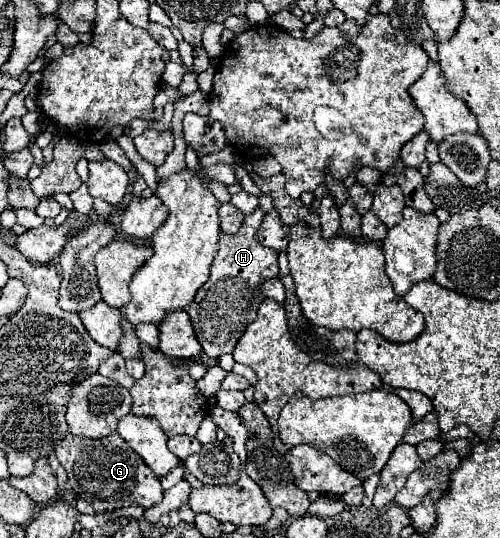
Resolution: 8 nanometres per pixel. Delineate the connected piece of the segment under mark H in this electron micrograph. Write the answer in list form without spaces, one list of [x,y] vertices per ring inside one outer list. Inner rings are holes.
[[[256,208],[254,214],[244,218],[240,230],[234,236],[220,234],[220,248],[210,266],[210,278],[198,290],[192,304],[186,308],[192,320],[194,334],[202,344],[202,350],[210,358],[218,358],[234,350],[246,326],[256,318],[258,306],[262,302],[260,286],[266,280],[278,276],[278,252],[262,246],[256,238],[262,218],[264,218],[264,212]]]

